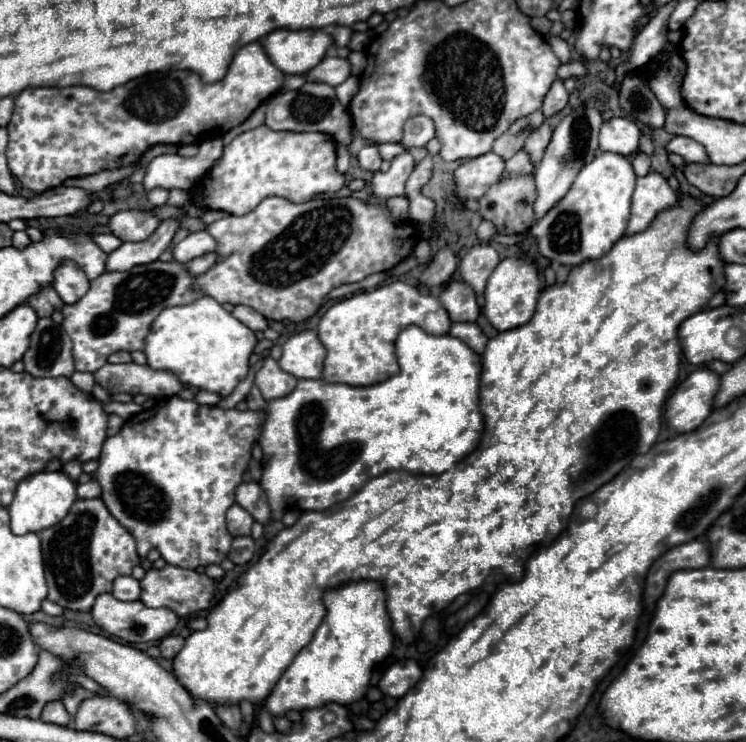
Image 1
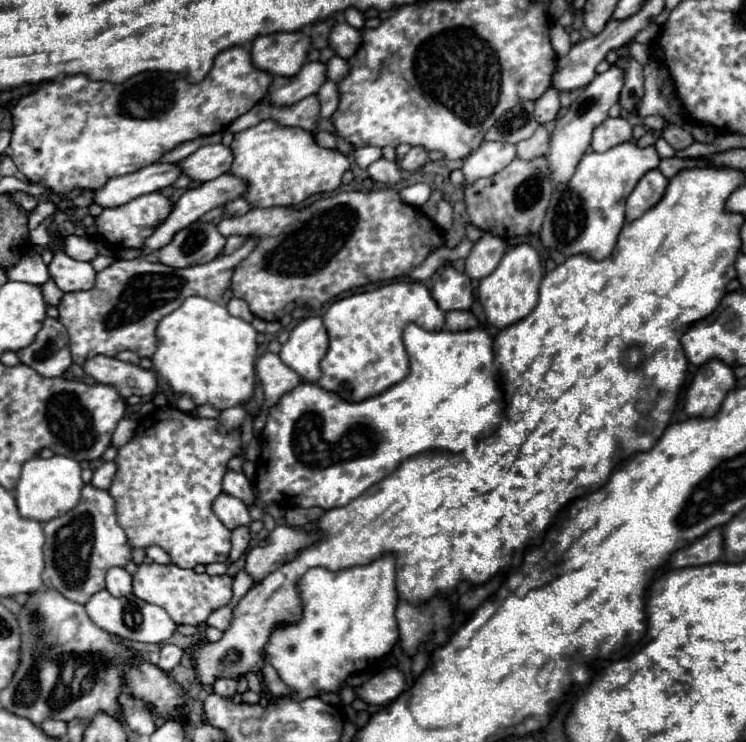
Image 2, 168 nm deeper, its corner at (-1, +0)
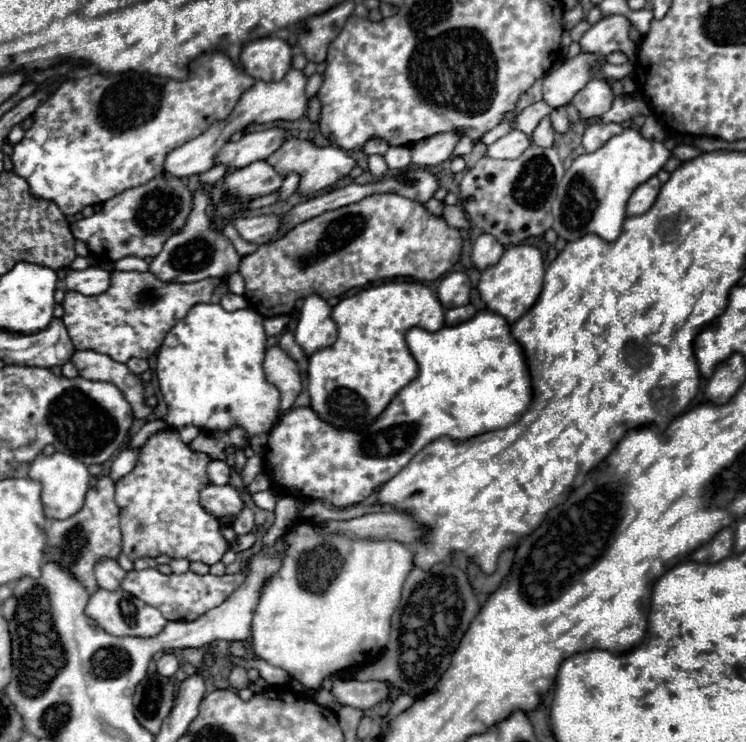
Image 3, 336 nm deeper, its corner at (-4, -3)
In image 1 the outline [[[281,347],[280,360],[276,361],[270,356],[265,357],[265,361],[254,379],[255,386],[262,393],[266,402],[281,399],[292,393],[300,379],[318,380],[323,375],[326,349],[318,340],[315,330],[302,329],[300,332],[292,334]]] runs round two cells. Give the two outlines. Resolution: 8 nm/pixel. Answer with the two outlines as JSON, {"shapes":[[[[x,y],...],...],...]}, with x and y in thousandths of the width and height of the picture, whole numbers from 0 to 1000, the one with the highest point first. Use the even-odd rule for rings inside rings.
{"shapes":[[[[422,445],[391,450],[378,468],[374,495],[397,511],[426,512],[433,505],[437,470]]],[[[355,481],[351,495],[343,503],[340,511],[342,520],[351,530],[353,538],[365,540],[366,538],[377,538],[383,535],[391,526],[397,523],[401,511],[382,503],[370,485],[365,481]]]]}

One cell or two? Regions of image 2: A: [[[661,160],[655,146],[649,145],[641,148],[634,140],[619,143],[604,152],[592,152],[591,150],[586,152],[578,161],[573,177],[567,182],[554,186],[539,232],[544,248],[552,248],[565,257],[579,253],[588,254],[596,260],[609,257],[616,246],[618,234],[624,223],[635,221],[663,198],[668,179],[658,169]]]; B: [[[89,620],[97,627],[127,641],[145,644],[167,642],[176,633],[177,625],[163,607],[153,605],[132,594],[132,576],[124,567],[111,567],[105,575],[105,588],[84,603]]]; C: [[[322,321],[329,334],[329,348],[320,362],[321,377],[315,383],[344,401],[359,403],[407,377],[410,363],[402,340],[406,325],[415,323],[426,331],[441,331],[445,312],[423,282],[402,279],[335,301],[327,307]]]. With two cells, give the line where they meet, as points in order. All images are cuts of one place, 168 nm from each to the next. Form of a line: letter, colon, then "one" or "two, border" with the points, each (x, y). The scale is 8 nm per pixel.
A: two, border (657, 169), (649, 170), (626, 197), (624, 204), (624, 218), (626, 221)
B: two, border (105, 588), (115, 596), (131, 594)
C: one

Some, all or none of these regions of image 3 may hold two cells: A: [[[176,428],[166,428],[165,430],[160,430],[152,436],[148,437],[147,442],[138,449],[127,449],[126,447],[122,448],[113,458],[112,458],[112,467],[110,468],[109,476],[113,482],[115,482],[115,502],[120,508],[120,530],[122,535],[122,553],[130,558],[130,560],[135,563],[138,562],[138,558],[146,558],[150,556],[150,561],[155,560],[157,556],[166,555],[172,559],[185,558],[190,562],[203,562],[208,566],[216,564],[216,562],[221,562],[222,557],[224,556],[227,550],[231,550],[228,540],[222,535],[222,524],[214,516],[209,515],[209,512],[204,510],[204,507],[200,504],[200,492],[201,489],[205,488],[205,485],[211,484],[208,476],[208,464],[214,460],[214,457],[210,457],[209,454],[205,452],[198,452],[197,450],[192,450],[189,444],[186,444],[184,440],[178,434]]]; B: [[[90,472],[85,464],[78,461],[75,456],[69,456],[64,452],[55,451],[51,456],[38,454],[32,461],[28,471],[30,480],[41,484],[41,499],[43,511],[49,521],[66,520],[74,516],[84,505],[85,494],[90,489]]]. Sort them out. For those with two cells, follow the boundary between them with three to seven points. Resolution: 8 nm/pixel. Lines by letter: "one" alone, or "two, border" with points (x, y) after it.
A: two, border (138, 449), (133, 468), (115, 482)
B: one

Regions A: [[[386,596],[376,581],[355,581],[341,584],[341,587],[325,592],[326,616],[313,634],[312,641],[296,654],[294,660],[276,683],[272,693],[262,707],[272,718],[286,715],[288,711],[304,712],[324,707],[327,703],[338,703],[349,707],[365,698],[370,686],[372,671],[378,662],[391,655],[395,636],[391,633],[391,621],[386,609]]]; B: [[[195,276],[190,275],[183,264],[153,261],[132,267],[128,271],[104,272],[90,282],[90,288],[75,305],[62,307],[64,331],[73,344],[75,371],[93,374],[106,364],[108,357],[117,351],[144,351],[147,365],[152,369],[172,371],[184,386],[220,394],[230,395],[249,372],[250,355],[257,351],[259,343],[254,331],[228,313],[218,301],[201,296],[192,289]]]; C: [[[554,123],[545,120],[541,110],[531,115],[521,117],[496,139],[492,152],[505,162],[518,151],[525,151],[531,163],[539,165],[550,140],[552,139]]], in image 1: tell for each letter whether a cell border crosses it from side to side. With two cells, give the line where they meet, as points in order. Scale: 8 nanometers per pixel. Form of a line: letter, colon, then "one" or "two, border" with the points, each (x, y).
A: one
B: two, border (201, 296), (185, 304), (166, 306), (151, 322), (148, 332), (144, 337), (143, 350)
C: two, border (544, 119), (523, 140), (523, 149)

